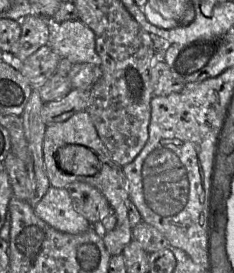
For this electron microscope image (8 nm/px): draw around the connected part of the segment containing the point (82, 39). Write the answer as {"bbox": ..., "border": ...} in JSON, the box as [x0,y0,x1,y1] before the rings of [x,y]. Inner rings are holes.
{"bbox":[47,19,99,65],"border":[[[47,19],[51,26],[49,45],[61,57],[72,64],[90,63],[99,65],[96,53],[95,34],[80,20],[67,20],[59,25]]]}

